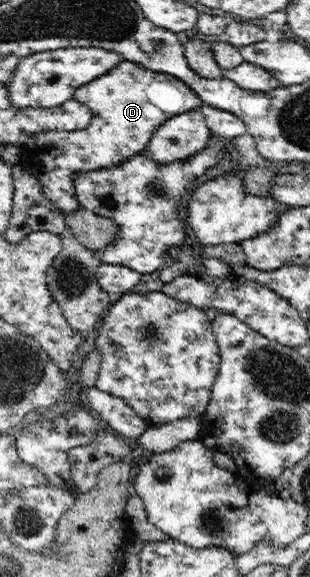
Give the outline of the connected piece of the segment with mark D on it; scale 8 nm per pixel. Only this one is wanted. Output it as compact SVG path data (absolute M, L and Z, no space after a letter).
M122 59L109 72L105 72L103 76L79 86L72 98L86 104L91 109L92 119L87 128L71 132L41 130L41 132L35 132L25 144L17 146L19 149L17 163L30 169L31 175L35 175L35 179L39 179L44 196L47 196L53 206L65 214L75 214L75 211L81 209L72 179L78 172L111 168L123 160L143 152L153 133L163 122L184 112L189 112L189 110L199 109L202 105L197 93L177 77L164 72L152 71L143 65L125 59Z

